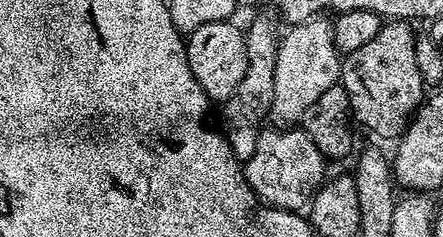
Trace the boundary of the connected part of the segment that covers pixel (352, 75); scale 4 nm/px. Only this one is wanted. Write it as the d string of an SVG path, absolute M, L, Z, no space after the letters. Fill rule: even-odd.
M407 21L384 22L381 33L372 35L361 45L361 49L350 52L341 63L341 86L349 93L351 113L356 124L367 131L380 135L383 139L398 140L407 130L416 111L425 99L425 84L421 72L417 69L416 50L414 48L416 32L411 32L412 24Z

